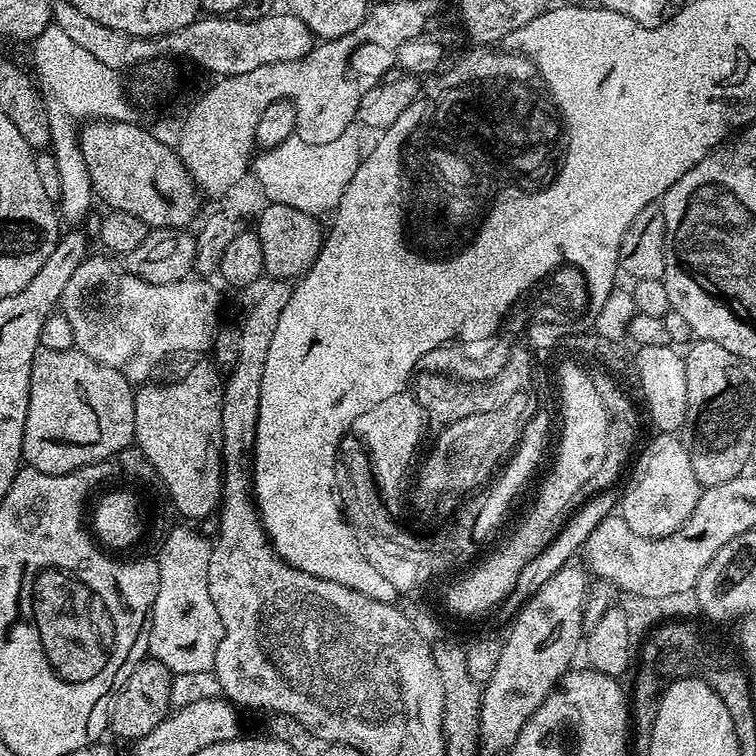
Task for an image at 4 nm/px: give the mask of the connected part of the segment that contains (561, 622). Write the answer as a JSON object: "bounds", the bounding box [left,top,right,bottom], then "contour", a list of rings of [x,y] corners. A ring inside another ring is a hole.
{"bounds":[480,562,590,753],"contour":[[[569,562],[564,568],[558,570],[542,588],[521,606],[511,621],[508,637],[503,637],[500,645],[500,657],[494,674],[486,681],[480,697],[480,744],[488,752],[507,753],[508,747],[518,738],[522,726],[546,702],[556,685],[564,679],[565,672],[573,667],[572,655],[577,655],[578,645],[585,631],[584,624],[584,595],[588,592],[590,576],[579,563]]]}

